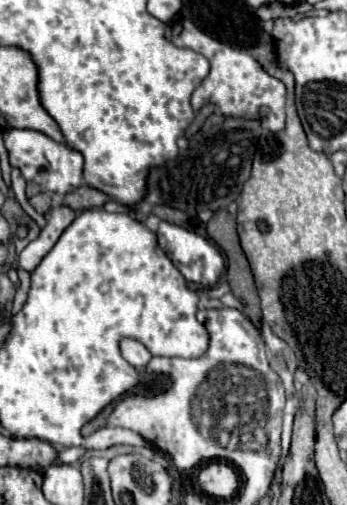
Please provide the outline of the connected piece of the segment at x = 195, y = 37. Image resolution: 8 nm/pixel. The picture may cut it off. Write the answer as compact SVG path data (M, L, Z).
M182 20L176 28L172 28L172 42L180 48L194 48L194 44L200 44L202 56L208 58L212 72L202 80L202 84L192 94L192 108L198 112L204 104L212 102L218 106L218 110L224 116L240 116L240 118L256 118L258 110L266 110L266 118L262 120L262 126L270 132L278 132L284 128L284 102L286 102L286 88L280 80L268 76L262 66L244 50L226 46L204 32L200 32L190 20Z

